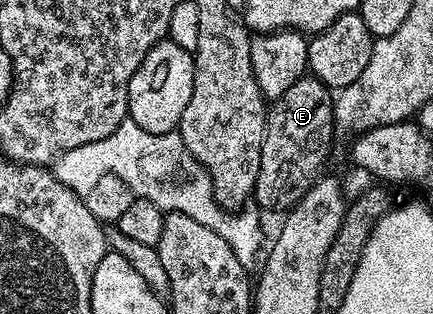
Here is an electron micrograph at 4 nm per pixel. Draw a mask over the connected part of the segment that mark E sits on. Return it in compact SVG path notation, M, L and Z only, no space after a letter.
M304 77L297 81L297 85L291 86L279 99L270 104L267 113L267 132L263 134L263 144L261 145L261 169L255 182L253 192L254 202L259 202L258 206L264 212L280 211L286 213L295 207L301 197L320 178L323 162L327 159L327 154L331 151L331 131L335 122L335 104L332 92L321 80L314 77Z

